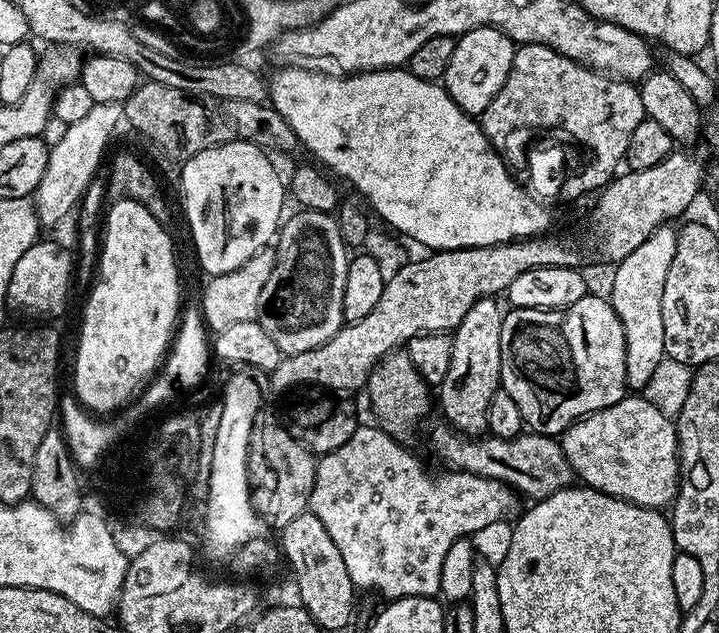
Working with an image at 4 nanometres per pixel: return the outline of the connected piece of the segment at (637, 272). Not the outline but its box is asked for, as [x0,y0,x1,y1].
[608,224,677,392]

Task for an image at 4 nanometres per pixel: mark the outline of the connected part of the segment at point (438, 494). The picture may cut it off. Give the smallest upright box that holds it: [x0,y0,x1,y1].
[308,426,518,602]

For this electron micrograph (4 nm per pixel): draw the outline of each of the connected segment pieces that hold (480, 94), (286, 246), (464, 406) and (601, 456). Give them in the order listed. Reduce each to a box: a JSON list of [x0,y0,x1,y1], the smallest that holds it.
[[442,28,517,117],[256,210,350,356],[438,297,504,437],[559,394,680,510]]

